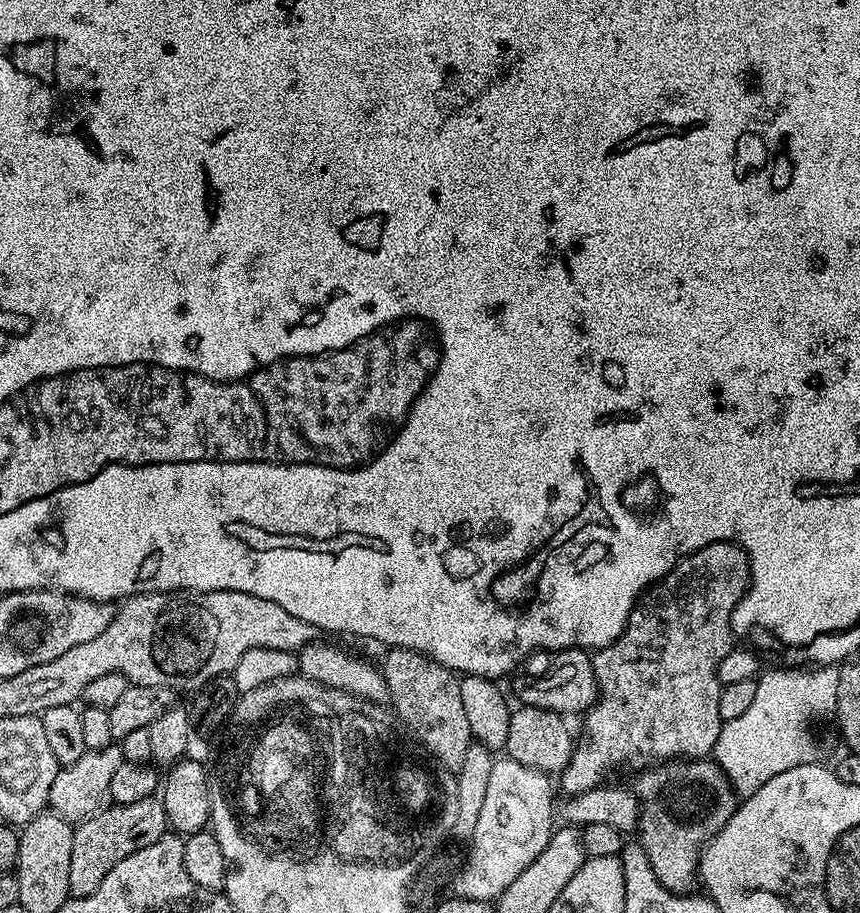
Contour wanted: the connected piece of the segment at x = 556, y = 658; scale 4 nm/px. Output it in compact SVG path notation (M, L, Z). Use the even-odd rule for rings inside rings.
M561 648L551 657L545 672L537 676L515 675L512 679L511 695L520 699L519 703L525 708L541 708L551 712L559 712L565 718L579 717L587 713L588 709L596 703L600 695L598 682L594 678L594 666L592 656L582 648ZM580 712L580 713L579 713Z

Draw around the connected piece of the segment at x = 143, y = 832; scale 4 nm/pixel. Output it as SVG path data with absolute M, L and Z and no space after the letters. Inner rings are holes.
M155 795L142 798L142 802L130 802L129 804L112 804L106 810L86 818L79 826L73 827L72 845L70 846L70 893L73 897L89 896L102 886L102 878L122 862L122 858L130 858L142 846L150 846L150 842L158 842L169 831L166 810L162 802Z

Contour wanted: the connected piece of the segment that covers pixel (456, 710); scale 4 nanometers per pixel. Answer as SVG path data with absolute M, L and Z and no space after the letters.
M392 648L389 656L382 663L382 671L390 695L391 707L396 707L400 720L424 743L424 748L440 764L445 764L451 770L456 770L466 757L466 750L474 743L470 722L466 718L466 710L462 706L462 694L460 693L460 680L452 669L442 666L414 650L405 648Z

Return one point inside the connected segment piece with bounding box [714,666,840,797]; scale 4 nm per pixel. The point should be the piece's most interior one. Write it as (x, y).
(770, 738)

